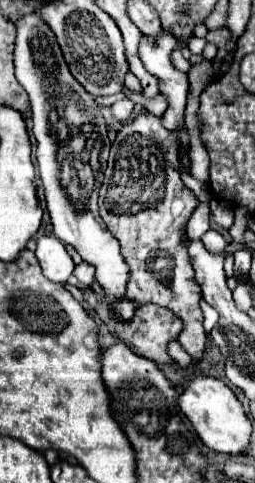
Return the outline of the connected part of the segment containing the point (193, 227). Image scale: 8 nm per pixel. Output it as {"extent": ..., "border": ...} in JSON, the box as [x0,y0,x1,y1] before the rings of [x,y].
{"extent":[187,202,209,238],"border":[[[199,202],[199,208],[191,214],[187,224],[189,238],[201,238],[209,230],[209,204]]]}

